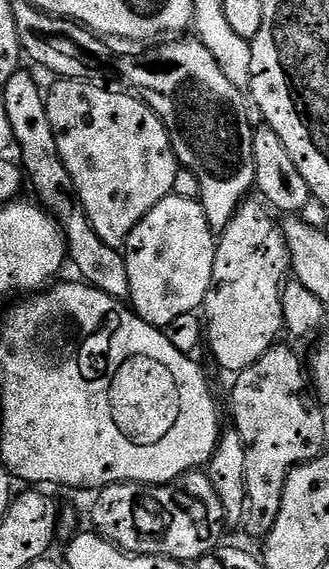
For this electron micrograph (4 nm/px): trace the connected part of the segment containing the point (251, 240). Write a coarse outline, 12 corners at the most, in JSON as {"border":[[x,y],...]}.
{"border":[[247,198],[219,233],[203,336],[247,370],[283,332],[281,224]]}

